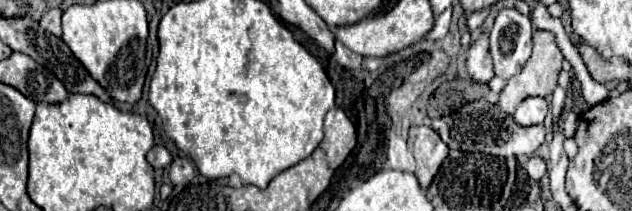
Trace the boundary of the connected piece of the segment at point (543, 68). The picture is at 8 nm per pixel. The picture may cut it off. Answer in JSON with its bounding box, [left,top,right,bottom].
[498,31,562,115]

